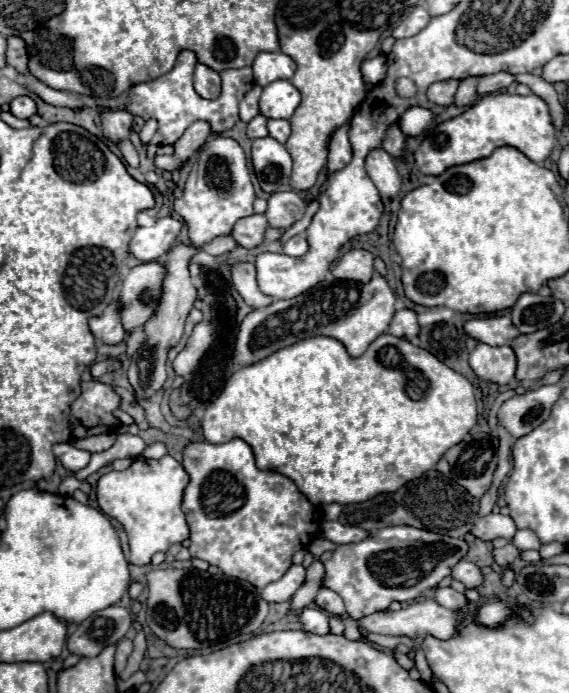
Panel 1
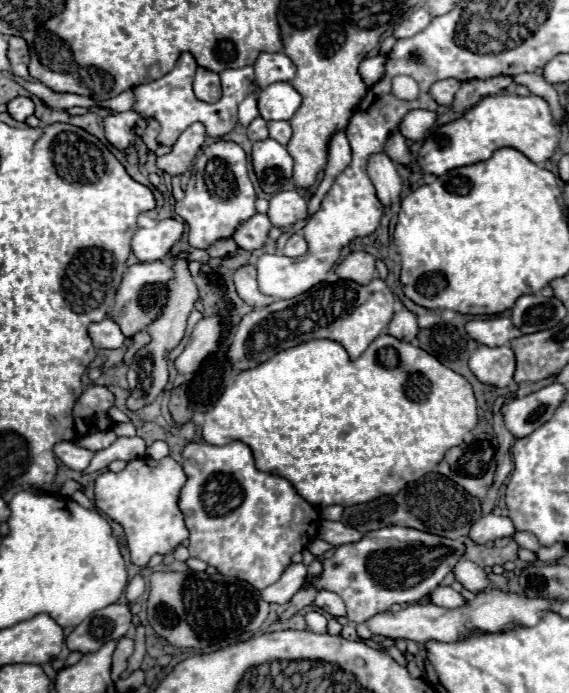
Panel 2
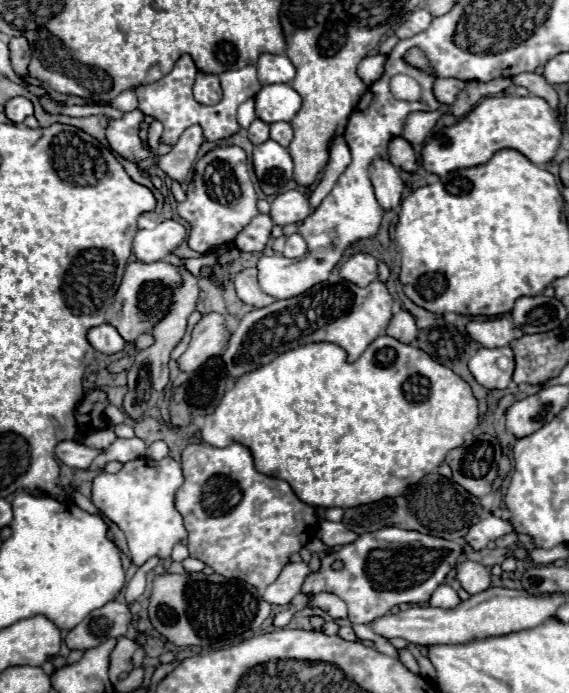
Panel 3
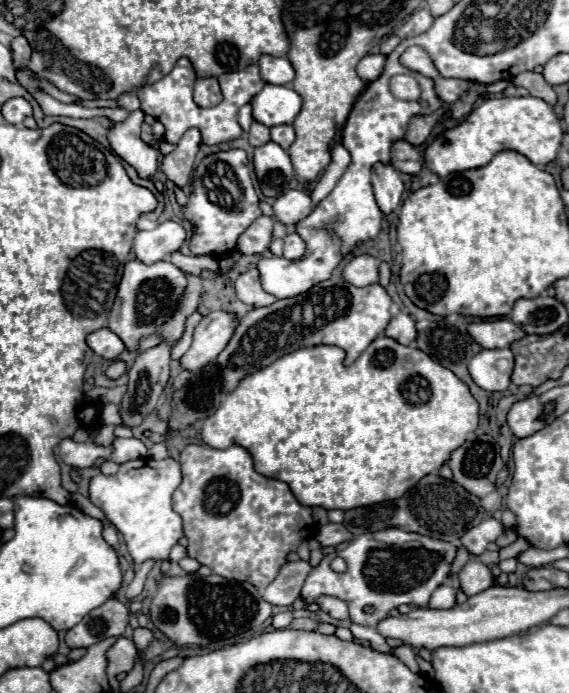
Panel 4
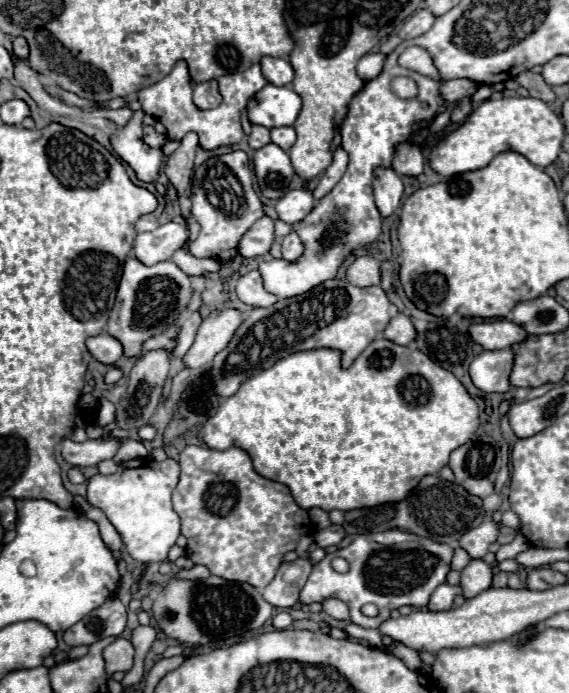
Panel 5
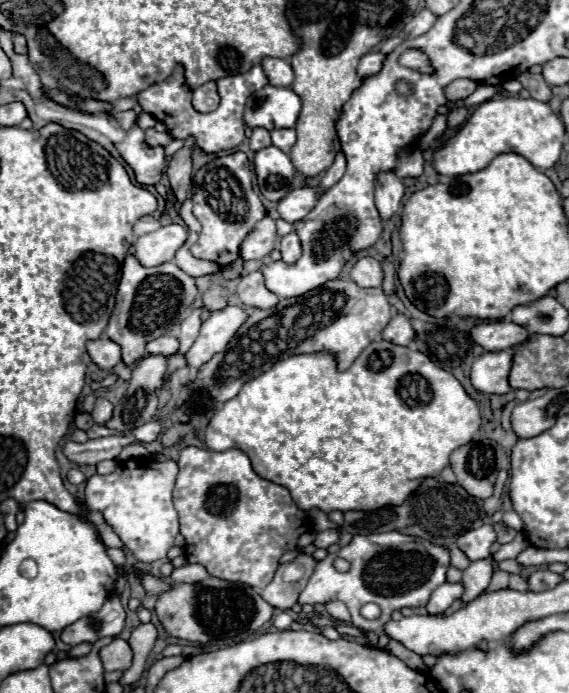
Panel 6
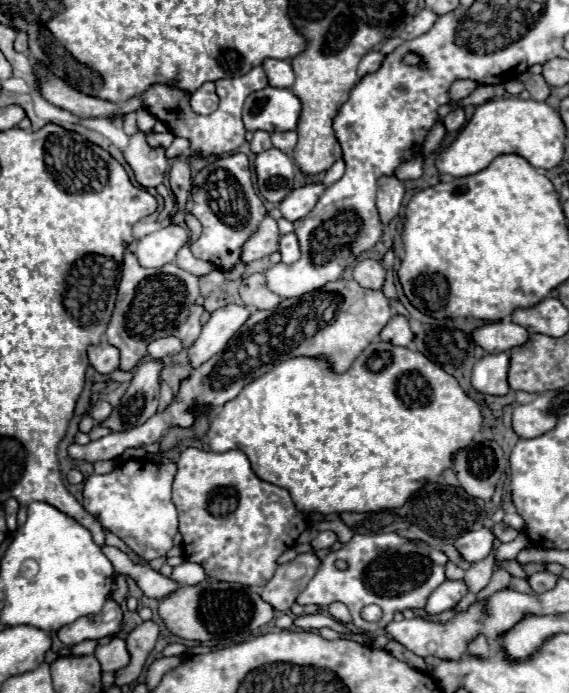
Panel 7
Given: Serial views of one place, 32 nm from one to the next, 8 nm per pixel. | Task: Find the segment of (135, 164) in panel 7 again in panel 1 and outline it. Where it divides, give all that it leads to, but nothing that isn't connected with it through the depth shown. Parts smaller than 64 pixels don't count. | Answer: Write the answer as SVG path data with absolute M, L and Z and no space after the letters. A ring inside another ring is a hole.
M106 110L102 114L102 132L114 144L130 138L134 114L128 110Z

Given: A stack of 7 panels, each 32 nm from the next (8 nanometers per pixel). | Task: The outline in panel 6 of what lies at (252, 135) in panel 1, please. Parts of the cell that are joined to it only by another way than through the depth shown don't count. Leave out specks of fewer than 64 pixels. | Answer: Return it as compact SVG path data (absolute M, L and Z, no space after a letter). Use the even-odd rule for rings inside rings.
M254 128L252 130L252 138L250 138L250 148L254 152L262 150L262 148L268 148L272 142L270 142L270 132L264 130L264 128Z

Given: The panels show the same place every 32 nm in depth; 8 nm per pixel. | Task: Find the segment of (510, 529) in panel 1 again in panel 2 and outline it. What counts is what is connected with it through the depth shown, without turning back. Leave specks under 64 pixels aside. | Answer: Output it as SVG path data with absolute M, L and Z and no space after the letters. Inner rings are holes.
M488 514L488 516L480 518L470 528L468 538L474 544L488 544L490 540L496 540L496 538L502 538L502 536L512 536L514 532L516 530L514 530L514 524L510 522L510 518L496 516L496 514Z

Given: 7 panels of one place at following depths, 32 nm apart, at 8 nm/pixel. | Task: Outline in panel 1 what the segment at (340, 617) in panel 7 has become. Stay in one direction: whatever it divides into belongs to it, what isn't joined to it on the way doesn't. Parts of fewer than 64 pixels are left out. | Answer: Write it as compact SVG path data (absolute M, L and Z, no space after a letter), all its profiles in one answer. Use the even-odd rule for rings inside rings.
M320 588L318 596L316 596L316 606L322 608L324 612L332 614L332 616L344 616L346 614L342 598L336 592L328 590L328 588Z

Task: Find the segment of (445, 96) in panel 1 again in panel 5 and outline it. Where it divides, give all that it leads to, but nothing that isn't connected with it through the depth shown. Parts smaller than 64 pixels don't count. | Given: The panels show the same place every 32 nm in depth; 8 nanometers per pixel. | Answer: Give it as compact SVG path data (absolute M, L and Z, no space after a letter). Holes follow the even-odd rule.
M448 80L440 86L440 92L446 102L458 102L466 96L472 96L476 90L476 82L472 80Z

